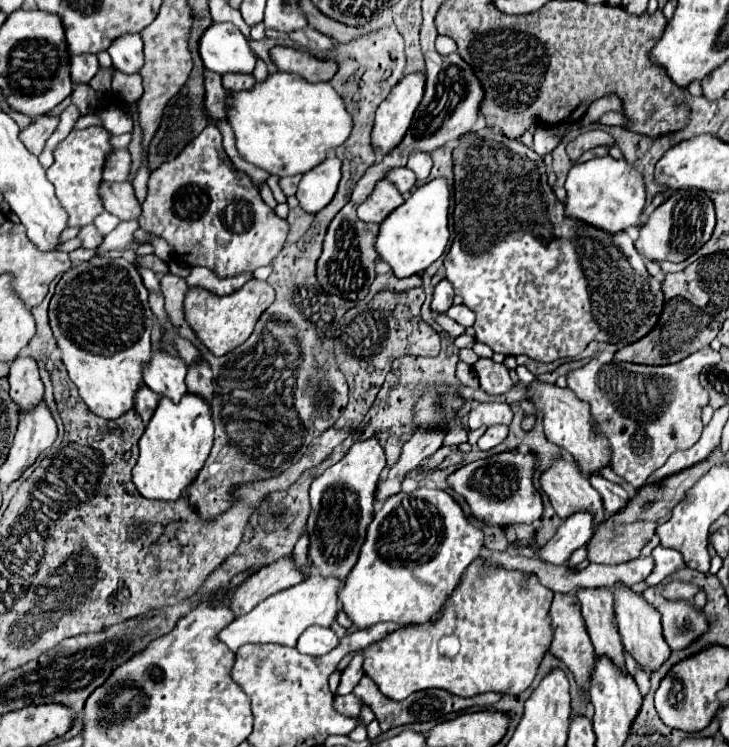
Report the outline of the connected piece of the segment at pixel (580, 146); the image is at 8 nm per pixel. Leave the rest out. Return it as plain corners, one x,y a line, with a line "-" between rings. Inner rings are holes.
588,130
588,132
582,132
580,136
576,136
568,146
566,146
566,154
572,162
576,162
586,150
590,148
596,148
600,144
608,144
612,146
614,140
610,134
606,134
604,130

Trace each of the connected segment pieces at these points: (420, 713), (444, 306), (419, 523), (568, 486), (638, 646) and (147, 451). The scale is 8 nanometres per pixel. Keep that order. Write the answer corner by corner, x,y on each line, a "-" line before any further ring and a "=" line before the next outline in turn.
362,676
362,680
358,682
358,686
354,688
354,694
364,702
368,704
374,714
376,714
376,720
380,722
380,728
382,730
390,730
394,726
402,726
402,724
410,724
410,722
428,722
428,720
438,720
450,712
458,712
458,710
464,710
464,708
470,708
470,706
489,707
500,700
500,694
498,692
486,692
486,694
478,694
472,696
472,698
460,698
460,696
454,696
446,690
426,690
426,692
414,692
410,694
406,700
390,700
388,696
382,696
382,692
378,690
378,686
368,678
368,676
=
444,278
438,282
438,286
434,288
434,296
432,296
432,310
436,312
446,312
452,306
452,298
454,298
454,290
452,284
=
418,488
410,494
398,492
390,496
374,514
374,520
368,526
366,542
360,550
360,558
346,578
344,590
340,592
348,620
358,630
374,626
378,622
396,622
404,626
428,622
452,594
466,566
476,556
480,556
482,544
484,534
466,520
462,508
448,492
438,488
=
564,452
552,460
552,466
540,476
540,486
560,518
568,518
578,510
588,510
596,516
596,524
604,522
600,494
592,488
570,454
=
622,584
614,588
614,608
616,608
616,622
622,636
622,644
634,656
636,664
646,670
660,668
660,664
670,656
670,646
662,636
660,612
654,606
650,606
642,594
636,594
632,588
622,588
=
186,392
178,404
166,396
160,396
158,408
140,438
140,456
132,470
132,480
138,492
152,500
180,498
202,470
210,454
212,440
214,424
210,416
210,404
202,396

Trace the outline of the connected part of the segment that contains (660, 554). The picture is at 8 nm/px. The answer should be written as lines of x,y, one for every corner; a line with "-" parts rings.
656,546
652,550
652,558
654,558
654,572
646,578
646,582
640,582
640,584
634,586
636,592
642,592
646,586
656,586
666,576
670,576
672,572
686,566
686,564
682,564
682,554
680,552
674,552
672,548
664,548
664,546

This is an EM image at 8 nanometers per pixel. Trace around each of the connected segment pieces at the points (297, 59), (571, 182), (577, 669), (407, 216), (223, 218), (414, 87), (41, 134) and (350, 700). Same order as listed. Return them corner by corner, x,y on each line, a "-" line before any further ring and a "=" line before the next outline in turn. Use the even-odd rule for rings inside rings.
274,46
270,50
270,58
278,66
278,70
298,74
308,82
326,82
336,72
334,62
322,62
308,52
300,52
288,46
=
612,156
592,158
582,164
574,164
568,172
566,180
566,214
576,216
596,228
608,232
620,232
628,226
640,224
640,216
644,210
644,180
638,172
632,172
626,160
614,160
=
554,594
552,606
550,606
550,620
552,620
552,628
554,628
554,640
550,644
550,652
554,656
558,656
568,670
576,676
576,682
582,690
588,688
588,680
590,680
590,668
594,664
594,648
592,642
588,638
584,620
580,616
580,604
576,604
574,596
562,596
562,594
=
436,178
418,186
412,196
398,206
382,224
376,236
374,248
378,256
390,264
396,278
406,278
424,272
434,260
438,260
448,244
448,206
450,190
444,178
=
208,124
172,162
162,164
150,174
148,196
142,202
142,216
138,222
140,228
164,238
174,248
178,260
188,266
206,266
218,278
232,278
244,272
252,274
258,266
268,266
278,252
282,252
290,230
288,222
266,206
254,182
232,166
222,146
222,134
212,124
=
424,70
404,76
388,94
388,98
378,106
376,124
372,132
372,144
376,150
390,152
394,146
400,144
404,138
412,114
422,102
424,84
=
38,116
34,118
34,122
20,132
20,140
24,142
26,148
30,148
30,152
34,152
36,156
42,152
44,142
48,140
48,136
56,130
60,122
60,116
=
354,694
336,696
334,698
334,710
344,714
344,716
350,716
350,718
358,718
360,716
360,706
362,706
362,702

